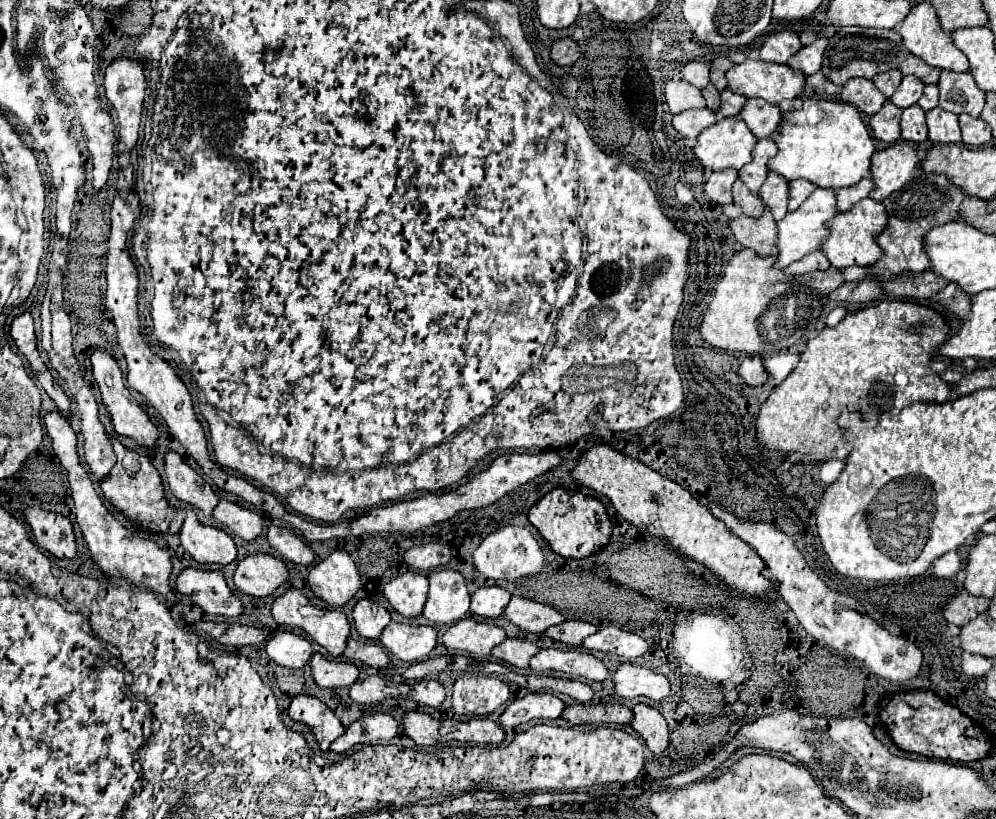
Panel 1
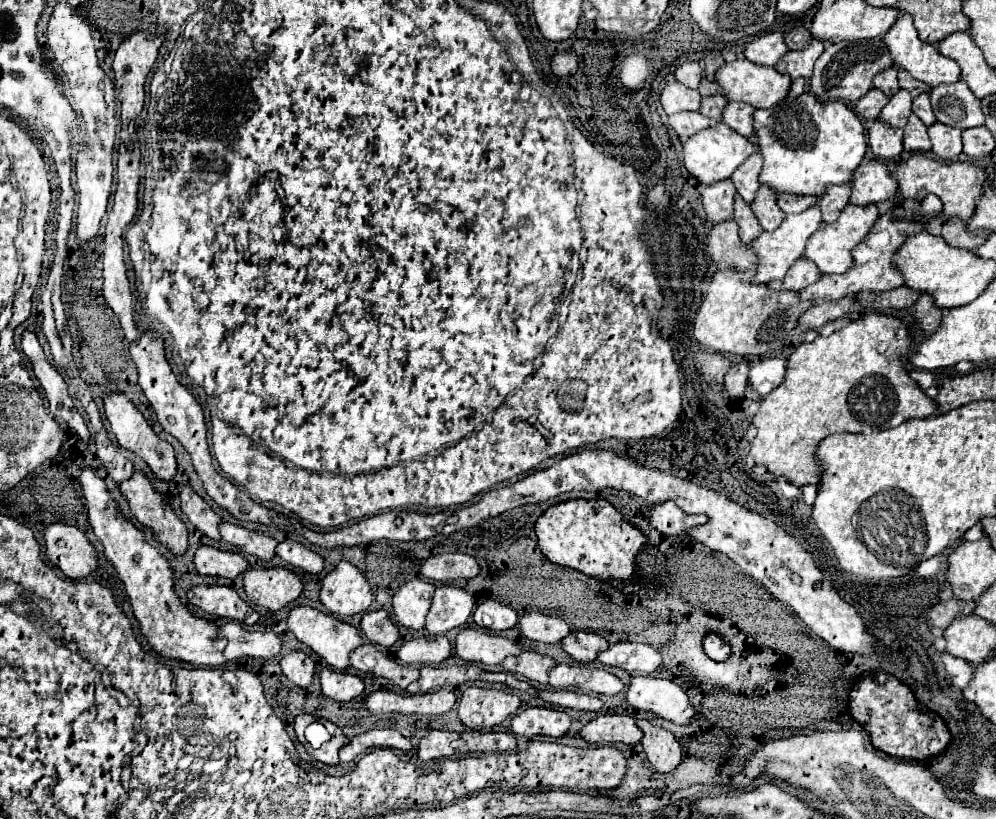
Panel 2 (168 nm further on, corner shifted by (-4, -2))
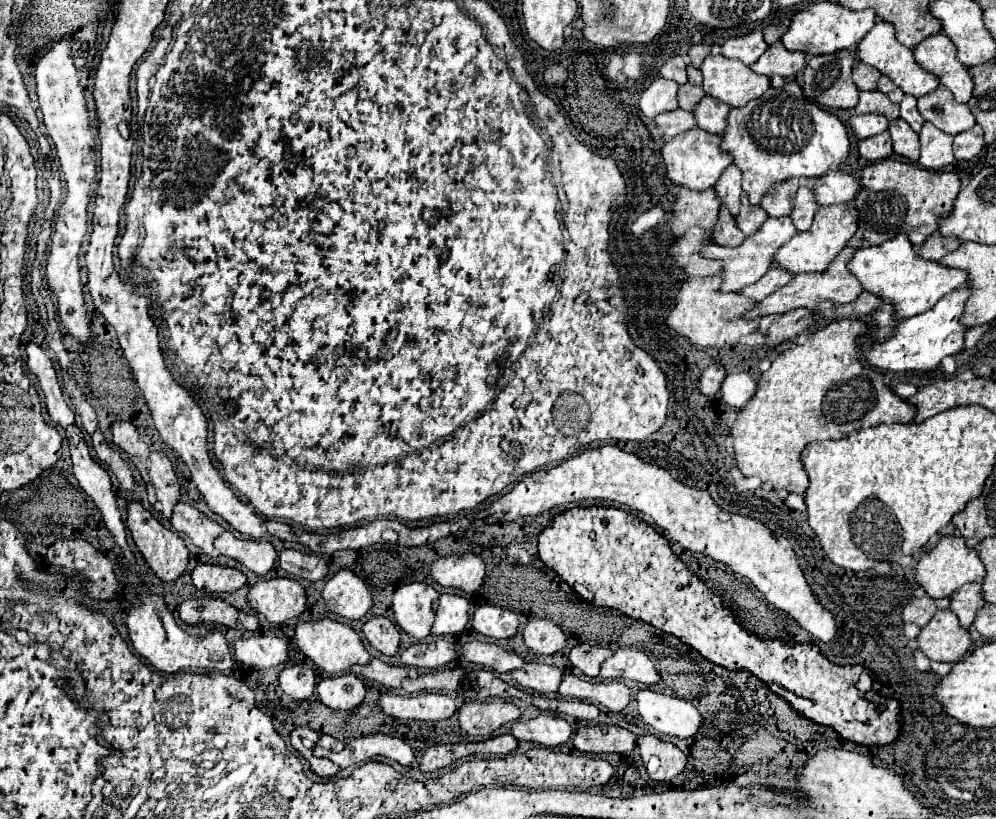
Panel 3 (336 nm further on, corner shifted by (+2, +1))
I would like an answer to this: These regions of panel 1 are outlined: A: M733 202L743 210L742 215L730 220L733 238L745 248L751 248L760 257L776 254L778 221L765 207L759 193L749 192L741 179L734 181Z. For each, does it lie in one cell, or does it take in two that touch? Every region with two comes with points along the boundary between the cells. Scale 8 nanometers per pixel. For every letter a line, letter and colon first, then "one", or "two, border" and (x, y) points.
A: two, border (766, 208), (757, 217), (742, 213)

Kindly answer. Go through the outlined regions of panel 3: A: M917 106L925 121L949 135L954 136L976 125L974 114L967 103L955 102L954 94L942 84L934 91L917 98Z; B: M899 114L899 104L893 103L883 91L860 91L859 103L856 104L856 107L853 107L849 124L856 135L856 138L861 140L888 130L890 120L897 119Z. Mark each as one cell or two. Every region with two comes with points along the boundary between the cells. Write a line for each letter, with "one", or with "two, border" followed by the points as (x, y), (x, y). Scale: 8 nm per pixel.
A: one
B: two, border (852, 113), (881, 113), (889, 120)

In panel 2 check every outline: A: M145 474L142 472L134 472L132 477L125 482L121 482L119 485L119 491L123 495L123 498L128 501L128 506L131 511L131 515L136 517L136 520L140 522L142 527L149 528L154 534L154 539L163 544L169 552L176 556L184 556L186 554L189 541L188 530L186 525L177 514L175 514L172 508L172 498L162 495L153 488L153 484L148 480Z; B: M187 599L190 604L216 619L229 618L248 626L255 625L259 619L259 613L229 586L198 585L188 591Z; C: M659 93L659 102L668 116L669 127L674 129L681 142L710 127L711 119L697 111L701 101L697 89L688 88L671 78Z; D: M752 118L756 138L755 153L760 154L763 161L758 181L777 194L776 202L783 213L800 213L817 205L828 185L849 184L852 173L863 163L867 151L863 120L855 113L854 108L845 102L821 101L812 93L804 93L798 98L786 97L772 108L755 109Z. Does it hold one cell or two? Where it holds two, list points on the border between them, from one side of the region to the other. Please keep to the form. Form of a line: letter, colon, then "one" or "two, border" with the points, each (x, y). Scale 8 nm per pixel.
A: one
B: one
C: two, border (696, 111), (683, 110), (668, 116)
D: two, border (777, 195), (779, 193), (794, 193), (800, 195), (812, 194), (818, 197)

